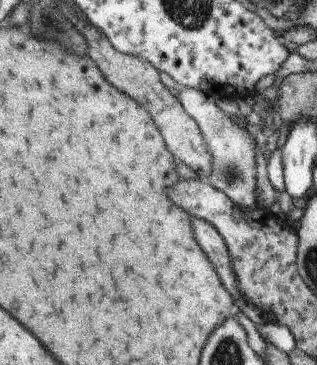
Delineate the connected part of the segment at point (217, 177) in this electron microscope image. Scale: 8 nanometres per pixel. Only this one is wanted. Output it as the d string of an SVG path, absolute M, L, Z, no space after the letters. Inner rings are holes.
M179 87L179 102L187 114L190 114L206 140L208 152L212 156L212 172L208 183L219 192L230 198L233 204L242 207L254 207L257 203L257 178L256 178L256 138L246 130L246 126L236 124L228 114L224 114L215 104L215 98L204 92Z

